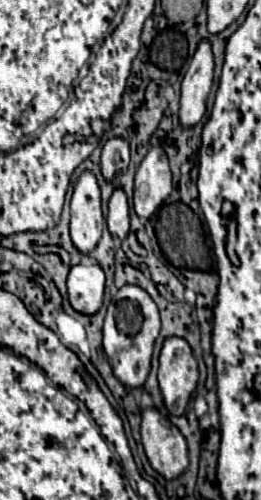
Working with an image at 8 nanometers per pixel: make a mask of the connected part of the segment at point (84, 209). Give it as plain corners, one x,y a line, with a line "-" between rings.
85,171
73,187
71,197
71,241
83,253
91,253
103,231
101,193
93,173

